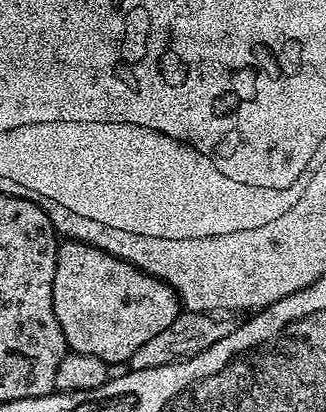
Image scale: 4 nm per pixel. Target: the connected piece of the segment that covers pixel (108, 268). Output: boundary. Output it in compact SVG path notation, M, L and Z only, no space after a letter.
M65 239L57 248L57 264L55 265L55 281L53 282L53 304L55 305L55 317L59 317L59 329L63 329L66 348L69 351L78 351L79 353L87 353L91 357L99 357L99 361L110 365L116 365L116 363L121 363L121 365L128 364L129 358L146 341L151 341L151 337L158 335L162 329L167 329L167 325L171 325L171 321L175 321L175 317L180 315L183 310L181 301L171 289L171 285L167 285L153 275L148 275L143 269L131 265L126 259L115 257L103 249L92 247L89 243L81 243L78 239Z

